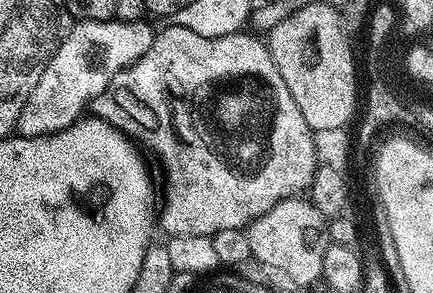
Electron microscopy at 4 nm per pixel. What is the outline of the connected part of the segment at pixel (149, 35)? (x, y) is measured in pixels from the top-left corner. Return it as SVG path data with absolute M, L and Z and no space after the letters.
M76 20L71 29L63 36L61 47L49 59L45 71L41 71L41 79L37 79L37 87L29 91L29 99L25 99L25 107L19 116L17 126L18 136L21 137L44 137L53 135L57 131L67 129L73 122L79 120L88 112L90 103L109 87L109 83L123 69L128 69L149 47L153 47L153 39L156 30L146 20L141 21L81 21Z

